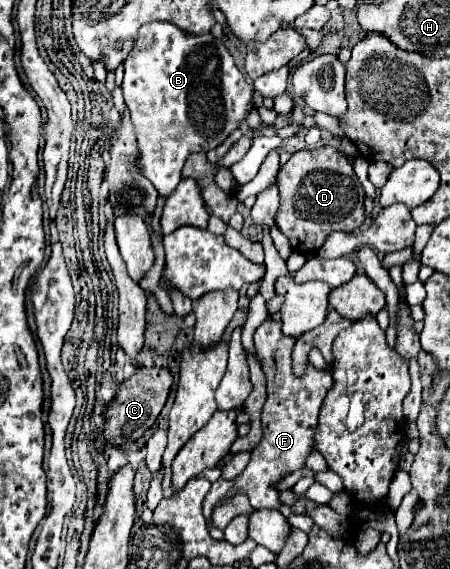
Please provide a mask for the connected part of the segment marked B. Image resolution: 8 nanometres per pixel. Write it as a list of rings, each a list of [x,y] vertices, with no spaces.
[[[155,21],[141,27],[135,47],[123,65],[125,79],[121,89],[131,113],[139,149],[139,159],[135,165],[139,173],[147,177],[163,197],[167,197],[181,181],[183,163],[191,153],[219,147],[239,127],[239,123],[247,115],[253,87],[245,81],[231,53],[219,39],[215,39],[211,33],[197,37],[187,35],[185,31],[165,21]]]

